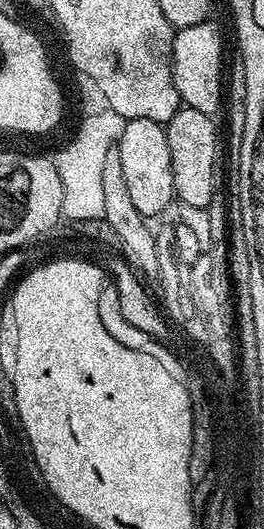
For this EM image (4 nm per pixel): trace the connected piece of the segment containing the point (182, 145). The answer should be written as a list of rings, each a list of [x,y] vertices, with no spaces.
[[[181,107],[166,123],[170,163],[174,175],[174,197],[177,202],[192,209],[204,211],[208,208],[211,195],[211,175],[218,161],[216,155],[216,125],[211,116],[202,111]]]

